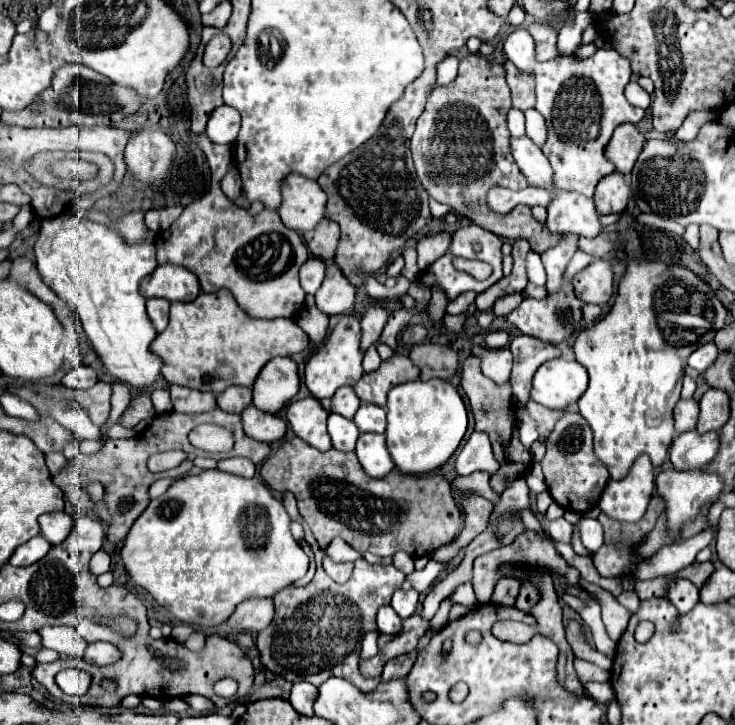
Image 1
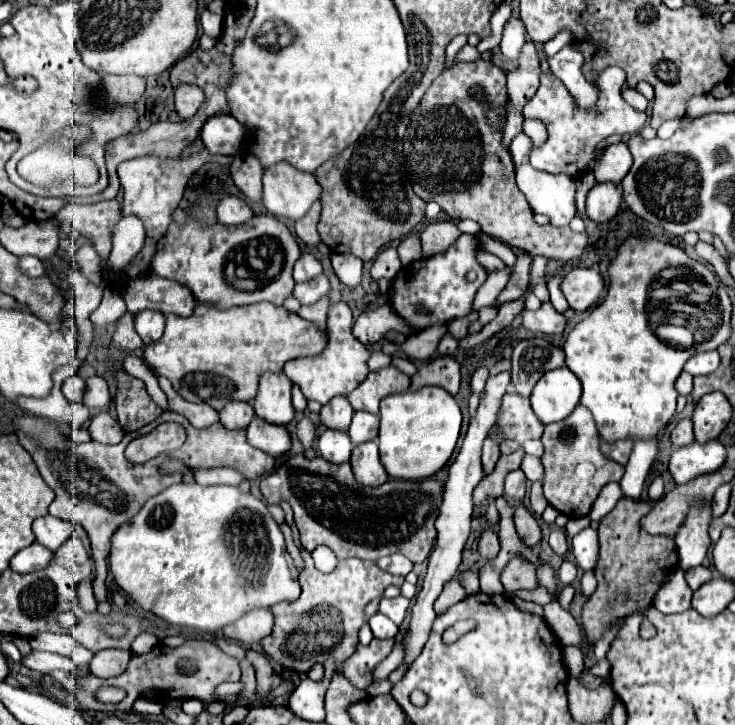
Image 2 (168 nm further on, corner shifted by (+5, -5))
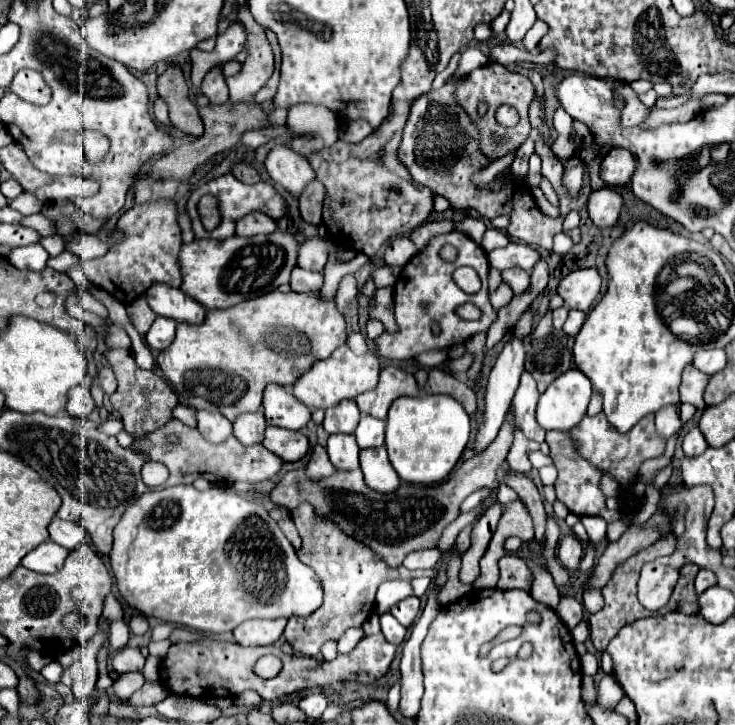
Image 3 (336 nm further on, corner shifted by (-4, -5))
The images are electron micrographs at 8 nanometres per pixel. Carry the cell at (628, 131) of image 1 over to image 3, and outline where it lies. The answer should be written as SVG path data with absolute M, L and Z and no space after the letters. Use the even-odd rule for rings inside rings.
M611 148L603 156L603 162L601 162L601 180L611 188L625 186L625 184L629 184L633 172L635 172L635 166L637 166L637 162L629 150Z

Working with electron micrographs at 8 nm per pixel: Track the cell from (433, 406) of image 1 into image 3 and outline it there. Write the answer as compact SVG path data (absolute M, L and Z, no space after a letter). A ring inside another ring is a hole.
M429 394L419 398L397 398L389 408L385 448L403 482L435 484L453 470L469 440L469 434L469 414L453 396Z

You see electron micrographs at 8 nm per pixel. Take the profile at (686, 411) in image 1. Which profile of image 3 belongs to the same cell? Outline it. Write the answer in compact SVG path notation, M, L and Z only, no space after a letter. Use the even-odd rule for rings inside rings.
M697 426L689 428L687 434L683 436L683 452L685 456L697 456L701 452L705 452L705 448L709 448L705 436L701 434L701 430Z

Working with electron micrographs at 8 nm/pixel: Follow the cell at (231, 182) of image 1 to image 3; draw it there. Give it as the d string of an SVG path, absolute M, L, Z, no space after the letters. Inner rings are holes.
M251 212L237 222L237 236L267 234L267 232L273 232L275 228L277 228L277 224L273 218L269 218L267 214L261 214L261 212Z

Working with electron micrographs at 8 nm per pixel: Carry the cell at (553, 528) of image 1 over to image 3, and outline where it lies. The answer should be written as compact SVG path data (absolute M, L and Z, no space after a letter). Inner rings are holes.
M563 536L559 540L559 548L557 548L557 556L561 560L561 564L567 568L567 570L577 570L579 566L579 560L583 556L583 544L573 536Z

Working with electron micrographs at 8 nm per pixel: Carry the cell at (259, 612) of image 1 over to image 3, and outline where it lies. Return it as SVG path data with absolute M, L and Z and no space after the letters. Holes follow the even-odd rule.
M287 618L275 620L247 620L233 630L235 642L241 646L267 646L275 644L283 634Z

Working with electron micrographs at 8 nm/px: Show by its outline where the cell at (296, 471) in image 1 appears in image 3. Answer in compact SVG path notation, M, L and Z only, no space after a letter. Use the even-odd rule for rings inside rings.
M523 372L521 384L513 398L513 420L503 422L499 436L493 440L493 444L489 444L489 448L481 456L475 456L457 468L457 478L449 476L439 484L405 486L405 482L401 482L397 492L379 494L365 486L359 468L337 470L329 478L321 478L321 480L311 480L305 474L305 470L299 468L287 472L277 482L277 486L271 492L271 500L279 506L285 506L287 510L293 510L303 502L309 502L317 512L317 516L331 520L349 538L371 548L391 568L399 568L409 552L437 548L445 526L449 526L457 518L461 502L471 492L475 492L481 486L493 486L493 488L499 486L497 470L505 462L505 456L513 444L515 430L521 430L528 439L535 442L545 440L545 430L539 426L536 418L537 400L539 400L539 392L535 380L529 376L529 372Z

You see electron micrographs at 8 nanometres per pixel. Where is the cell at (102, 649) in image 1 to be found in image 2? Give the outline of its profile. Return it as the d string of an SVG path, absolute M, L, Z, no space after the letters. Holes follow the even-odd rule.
M100 650L94 654L90 666L90 672L98 678L112 678L126 670L128 660L132 658L132 652L128 650Z

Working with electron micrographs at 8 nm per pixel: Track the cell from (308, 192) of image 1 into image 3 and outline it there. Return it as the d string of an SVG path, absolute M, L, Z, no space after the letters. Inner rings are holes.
M275 146L265 160L265 168L271 180L291 192L295 198L299 198L307 184L315 180L309 160L297 156L297 152L293 152L289 146Z

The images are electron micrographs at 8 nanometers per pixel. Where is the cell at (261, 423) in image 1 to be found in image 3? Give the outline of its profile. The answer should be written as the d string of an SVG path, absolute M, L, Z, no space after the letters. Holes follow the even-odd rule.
M267 426L263 446L269 448L273 454L281 456L285 462L297 462L307 454L309 440L303 432L285 430L279 426Z

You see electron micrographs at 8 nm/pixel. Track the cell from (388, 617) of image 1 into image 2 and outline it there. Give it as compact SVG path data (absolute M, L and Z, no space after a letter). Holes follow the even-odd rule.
M374 614L370 620L368 620L372 632L374 632L374 638L394 638L398 634L398 626L386 618L384 614Z

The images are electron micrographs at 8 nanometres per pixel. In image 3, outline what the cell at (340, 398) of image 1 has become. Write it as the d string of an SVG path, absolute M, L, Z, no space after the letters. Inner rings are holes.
M343 400L333 408L325 410L325 420L323 420L323 428L329 434L353 434L357 424L359 424L361 412L355 404L355 400Z

